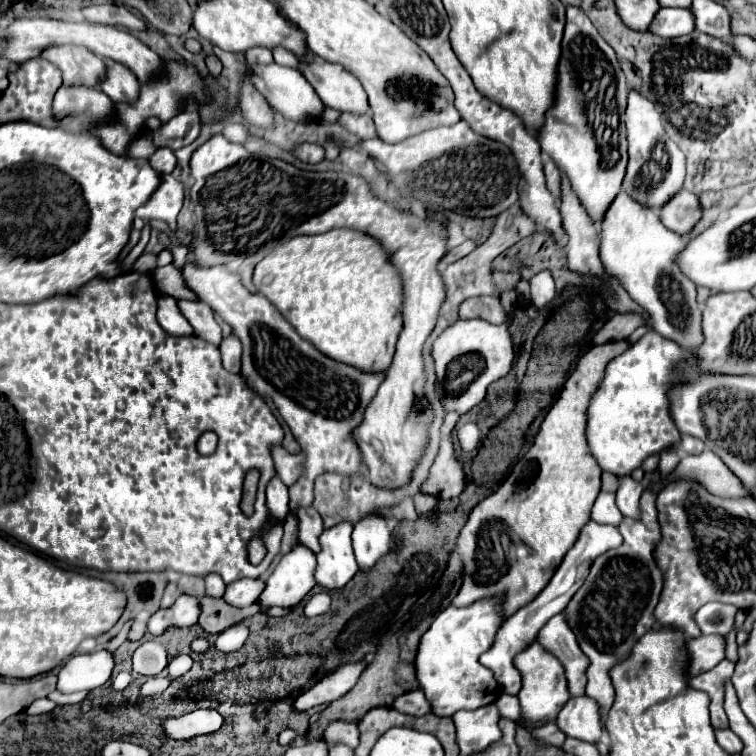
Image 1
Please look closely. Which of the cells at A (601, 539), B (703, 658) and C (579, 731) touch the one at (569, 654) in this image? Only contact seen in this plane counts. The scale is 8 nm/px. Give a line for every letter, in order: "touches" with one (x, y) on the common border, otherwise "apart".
A: touches (547, 621)
B: apart
C: touches (577, 696)

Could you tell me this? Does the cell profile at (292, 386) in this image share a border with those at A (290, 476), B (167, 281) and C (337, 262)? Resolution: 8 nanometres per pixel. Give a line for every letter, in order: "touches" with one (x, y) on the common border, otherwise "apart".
A: touches (302, 469)
B: touches (188, 286)
C: touches (310, 342)

